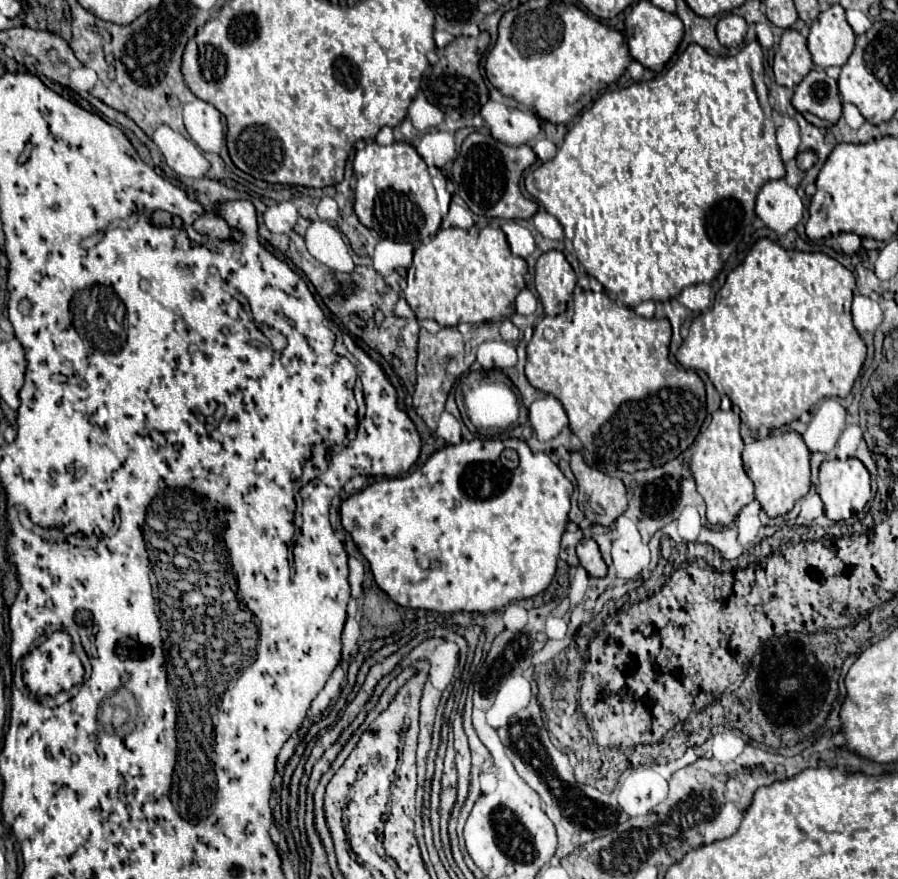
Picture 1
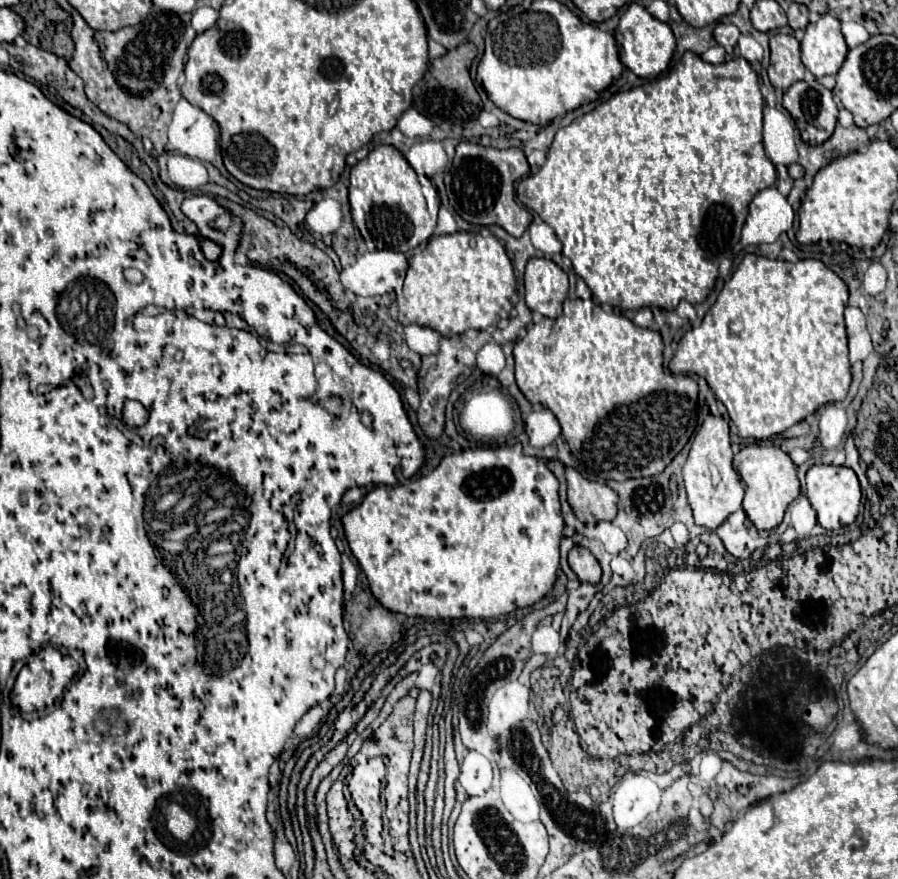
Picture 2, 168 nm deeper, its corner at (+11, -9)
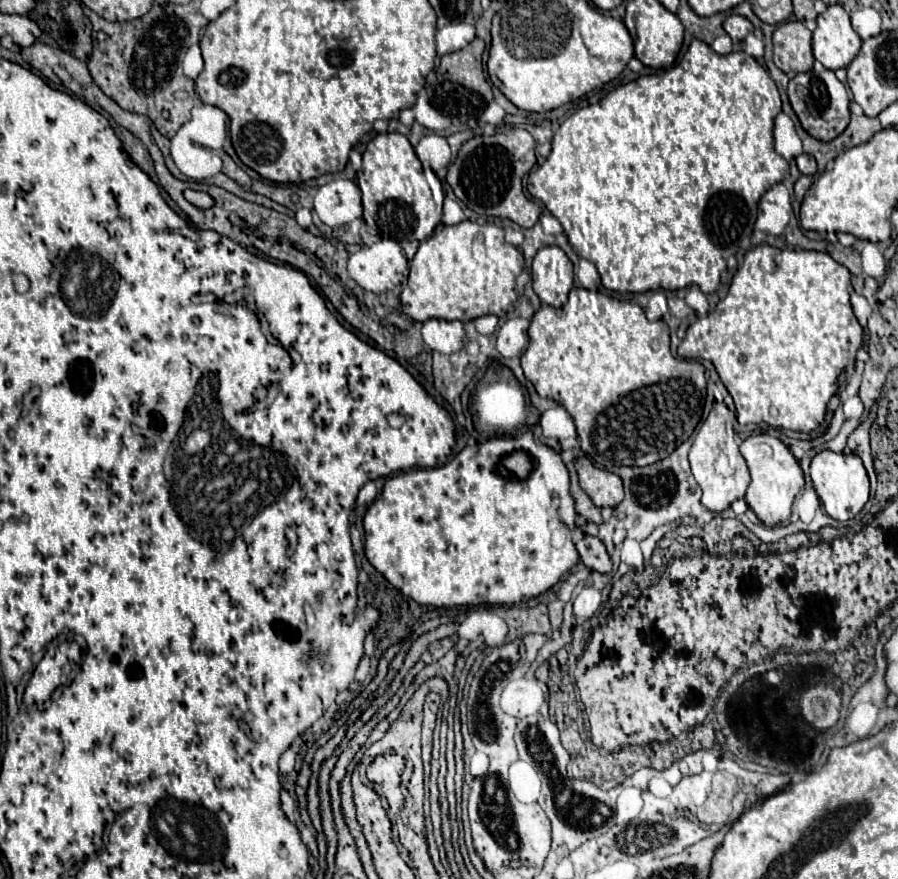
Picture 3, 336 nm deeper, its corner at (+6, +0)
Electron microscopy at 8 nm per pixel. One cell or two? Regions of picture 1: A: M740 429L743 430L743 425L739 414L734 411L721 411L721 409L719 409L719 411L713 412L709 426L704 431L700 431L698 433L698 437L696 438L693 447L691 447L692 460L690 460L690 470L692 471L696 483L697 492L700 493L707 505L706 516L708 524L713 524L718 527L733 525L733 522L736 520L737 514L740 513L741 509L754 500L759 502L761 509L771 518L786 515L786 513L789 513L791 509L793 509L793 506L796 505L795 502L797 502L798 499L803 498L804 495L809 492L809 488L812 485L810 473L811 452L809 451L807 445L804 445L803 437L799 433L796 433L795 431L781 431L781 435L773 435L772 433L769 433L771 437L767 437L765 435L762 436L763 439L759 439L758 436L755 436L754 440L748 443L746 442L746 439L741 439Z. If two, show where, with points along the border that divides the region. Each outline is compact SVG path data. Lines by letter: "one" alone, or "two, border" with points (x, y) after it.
A: two, border (746, 442), (741, 451), (741, 459), (744, 471), (753, 484), (755, 499)

